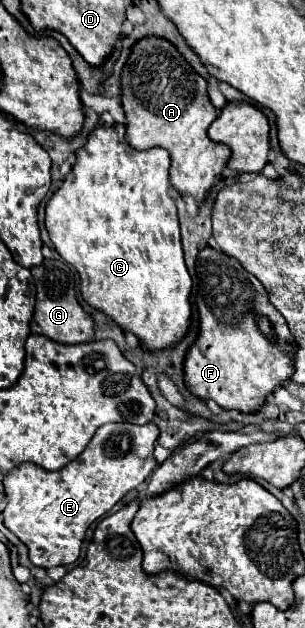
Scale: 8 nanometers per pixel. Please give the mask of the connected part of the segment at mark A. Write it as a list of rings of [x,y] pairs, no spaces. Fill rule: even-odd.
[[[143,38],[133,46],[133,52],[121,74],[121,104],[127,116],[127,142],[135,150],[165,148],[171,156],[171,186],[181,192],[181,196],[193,196],[195,202],[203,202],[217,178],[221,178],[223,168],[229,162],[229,146],[209,142],[207,128],[217,118],[217,112],[207,96],[207,82],[191,70],[191,66],[181,58],[177,48],[163,38]]]

